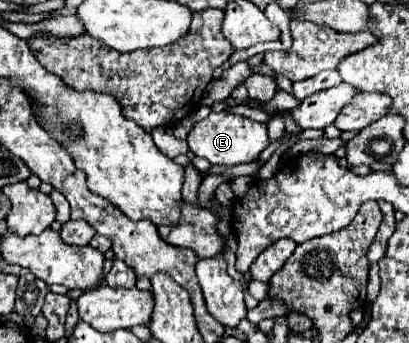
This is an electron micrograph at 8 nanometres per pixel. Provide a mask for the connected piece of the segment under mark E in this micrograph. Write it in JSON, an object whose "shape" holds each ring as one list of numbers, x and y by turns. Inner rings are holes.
{"shape":[[210,112,208,118,194,124,188,134,188,146,196,156,210,160,210,164,242,164,252,162,270,144,266,124,238,116,232,112]]}

